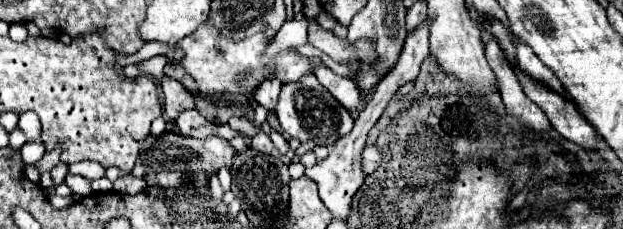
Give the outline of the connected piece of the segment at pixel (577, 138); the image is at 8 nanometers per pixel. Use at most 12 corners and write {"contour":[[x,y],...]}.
{"contour":[[519,77],[553,129],[583,149],[603,139],[575,105]]}

